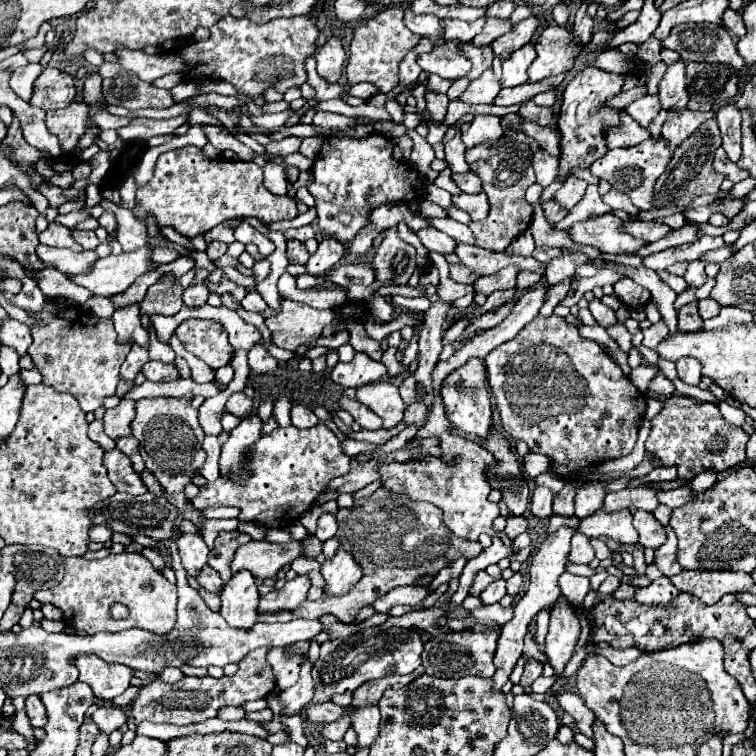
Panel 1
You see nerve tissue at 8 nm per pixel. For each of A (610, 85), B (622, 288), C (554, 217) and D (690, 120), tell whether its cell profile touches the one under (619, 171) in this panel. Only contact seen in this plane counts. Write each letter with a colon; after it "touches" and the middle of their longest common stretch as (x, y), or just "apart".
A: touches (599, 158)
B: apart
C: apart
D: touches (666, 143)

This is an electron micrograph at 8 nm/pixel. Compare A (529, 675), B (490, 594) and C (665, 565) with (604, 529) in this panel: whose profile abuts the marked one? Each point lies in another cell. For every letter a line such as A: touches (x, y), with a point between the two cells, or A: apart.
A: apart
B: apart
C: apart

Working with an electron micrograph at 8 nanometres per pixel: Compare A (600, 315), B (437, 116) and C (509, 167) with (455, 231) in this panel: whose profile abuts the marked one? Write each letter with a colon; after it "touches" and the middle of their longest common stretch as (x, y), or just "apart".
A: apart
B: apart
C: touches (472, 233)

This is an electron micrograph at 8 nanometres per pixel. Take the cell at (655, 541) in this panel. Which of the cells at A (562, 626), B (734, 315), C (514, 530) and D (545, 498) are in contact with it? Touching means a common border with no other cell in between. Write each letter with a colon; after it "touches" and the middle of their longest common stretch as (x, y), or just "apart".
A: apart
B: apart
C: apart
D: apart

